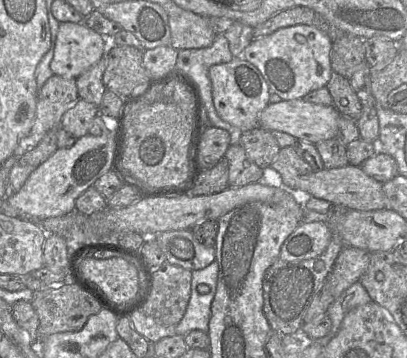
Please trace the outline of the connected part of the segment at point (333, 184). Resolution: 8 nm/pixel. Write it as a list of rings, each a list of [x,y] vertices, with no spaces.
[[[351,164],[339,168],[324,168],[314,171],[312,175],[300,183],[299,193],[296,194],[299,196],[313,196],[332,204],[341,204],[350,210],[374,211],[387,208],[383,184],[368,176],[360,166]]]

